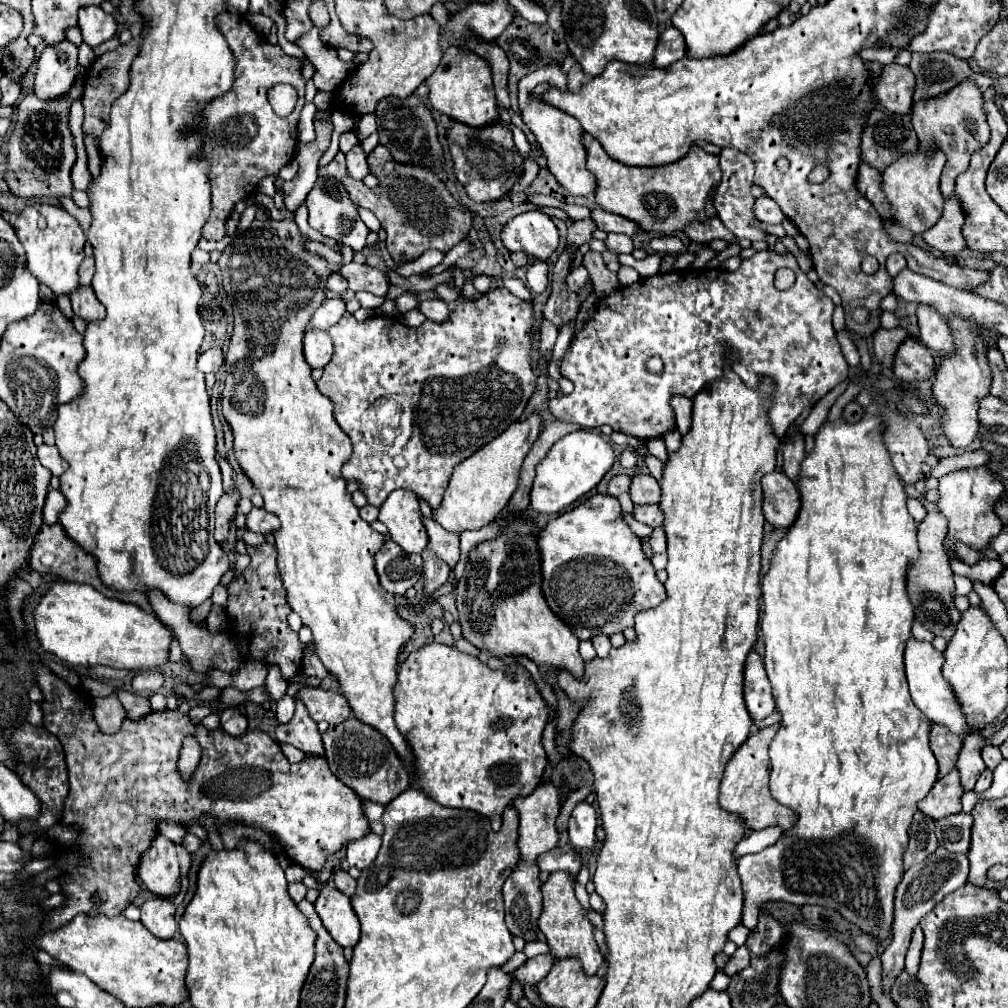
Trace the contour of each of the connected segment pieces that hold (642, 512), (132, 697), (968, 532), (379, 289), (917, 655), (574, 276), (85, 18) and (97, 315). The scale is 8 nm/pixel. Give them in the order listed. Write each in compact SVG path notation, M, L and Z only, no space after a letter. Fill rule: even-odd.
M652 504L650 506L636 506L634 518L648 524L648 526L652 526L652 528L662 526L662 522L664 522L664 514L662 514L658 504L656 506L652 506Z
M118 690L116 694L118 694L120 702L124 704L124 708L128 712L128 718L140 720L140 718L144 718L144 716L148 716L152 712L150 710L150 702L144 696L138 696L134 692L124 692L124 690Z
M988 466L980 468L962 468L958 472L950 472L940 478L940 500L938 508L948 520L948 536L970 544L976 550L988 548L990 538L1002 532L1002 520L994 512L996 500L1004 492L1004 484L994 478L994 472Z
M344 264L340 274L348 280L350 290L358 292L358 290L368 290L376 296L386 296L388 292L388 278L384 272L380 272L378 268L372 268L368 264Z
M910 638L904 658L906 658L906 676L908 676L908 684L910 684L910 696L912 696L914 704L928 716L928 720L932 724L946 726L952 734L956 734L960 738L966 738L968 734L978 734L980 730L968 728L968 722L964 720L964 714L960 712L960 704L952 692L952 686L948 684L948 680L942 678L944 654L938 652L930 642L920 642L916 638Z
M578 266L578 268L574 268L574 270L566 276L566 286L568 286L572 292L578 292L588 280L590 280L588 270L586 270L584 266Z
M86 6L78 12L78 24L84 36L84 42L92 48L110 40L116 34L116 20L112 14L106 14L100 6Z
M82 286L76 292L72 292L70 300L72 300L74 314L80 316L80 318L84 318L86 322L102 320L104 318L104 306L96 300L94 290L90 286Z

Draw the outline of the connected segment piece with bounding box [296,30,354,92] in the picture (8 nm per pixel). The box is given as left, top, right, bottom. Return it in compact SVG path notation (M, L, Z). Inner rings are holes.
M314 30L314 36L304 36L298 39L296 44L306 52L308 60L314 64L314 84L318 90L334 92L334 88L348 76L348 72L354 68L352 64L342 62L336 56L336 50L330 46L324 46L318 38L318 30Z

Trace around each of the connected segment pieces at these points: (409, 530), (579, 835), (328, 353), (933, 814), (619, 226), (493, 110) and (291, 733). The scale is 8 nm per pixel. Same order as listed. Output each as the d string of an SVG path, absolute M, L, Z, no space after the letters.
M394 490L380 508L378 520L388 528L388 534L406 552L424 552L428 534L422 524L422 510L418 496L412 490Z
M580 802L568 822L568 834L574 848L592 850L596 844L596 812L588 802Z
M308 328L304 334L304 356L310 368L324 368L334 354L328 332Z
M952 770L948 776L944 776L932 786L924 800L918 802L918 810L934 820L940 820L940 816L958 814L962 812L962 794L964 790L960 786L960 776L956 770Z
M600 206L592 210L592 220L596 222L596 226L600 230L606 230L606 232L622 232L622 234L628 234L628 236L634 236L634 234L642 232L642 228L636 222L632 222L628 218L622 218L618 214L606 212Z
M448 46L438 68L426 80L426 84L430 88L428 98L432 106L456 122L462 122L470 128L486 128L500 120L488 62L472 52L464 52L456 46Z
M296 698L296 714L292 716L288 724L276 728L276 740L292 744L308 754L318 754L318 756L324 754L322 736L318 732L318 726L308 716L308 712L304 710L304 704L298 698Z

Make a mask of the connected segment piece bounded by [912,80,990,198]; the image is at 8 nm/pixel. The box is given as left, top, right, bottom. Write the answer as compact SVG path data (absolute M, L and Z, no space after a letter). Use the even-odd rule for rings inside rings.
M962 82L960 86L952 88L948 94L918 102L912 108L912 124L920 140L920 148L924 154L932 154L932 148L938 148L946 156L946 166L940 176L940 190L942 196L958 198L956 194L956 178L968 170L972 152L980 150L984 144L988 144L990 128L986 124L986 114L982 110L982 94L980 90L970 82Z

